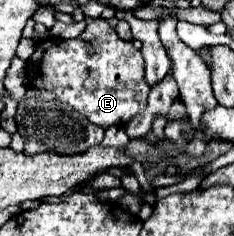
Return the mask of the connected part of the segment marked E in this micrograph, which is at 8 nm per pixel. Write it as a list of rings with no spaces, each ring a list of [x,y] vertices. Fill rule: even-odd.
[[[102,18],[90,20],[78,38],[64,40],[48,36],[40,40],[26,62],[26,70],[30,86],[52,92],[58,100],[70,104],[102,128],[124,128],[126,120],[132,120],[146,108],[146,96],[150,92],[144,78],[142,52],[132,42],[122,40],[112,24]]]

